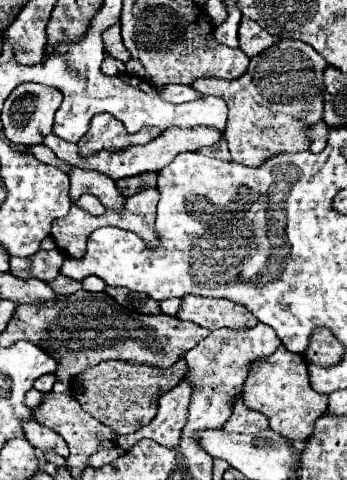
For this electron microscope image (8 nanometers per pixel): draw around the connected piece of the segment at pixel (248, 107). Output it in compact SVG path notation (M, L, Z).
M283 39L267 51L251 57L249 69L235 81L225 79L199 79L193 87L203 95L215 95L225 99L229 107L225 139L229 143L231 159L249 167L257 167L267 159L267 155L277 155L277 151L307 151L311 147L311 139L307 137L307 129L319 121L323 121L323 73L327 69L327 61L311 49L311 45L303 41Z

